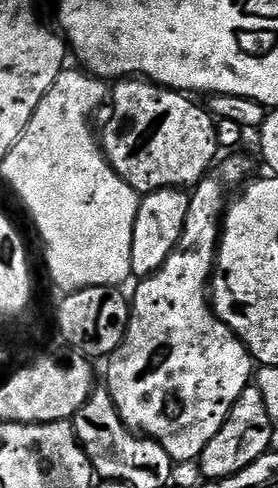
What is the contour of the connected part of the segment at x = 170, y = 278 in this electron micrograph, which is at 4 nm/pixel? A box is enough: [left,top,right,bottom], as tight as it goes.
[106,176,254,463]

